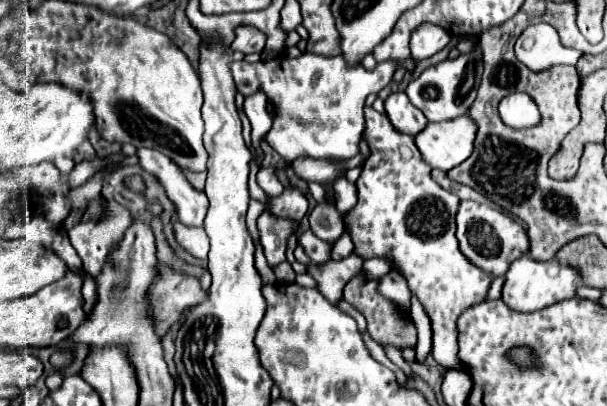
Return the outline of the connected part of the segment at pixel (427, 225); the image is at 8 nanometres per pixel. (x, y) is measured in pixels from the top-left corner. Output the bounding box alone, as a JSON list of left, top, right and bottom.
[346,108,492,370]

